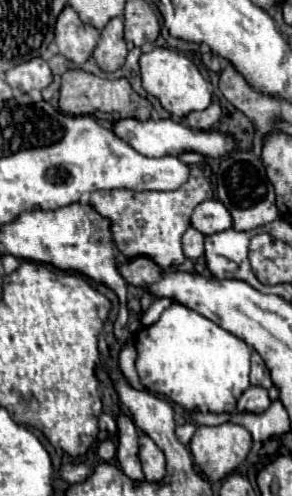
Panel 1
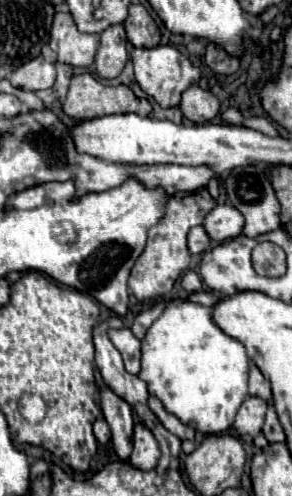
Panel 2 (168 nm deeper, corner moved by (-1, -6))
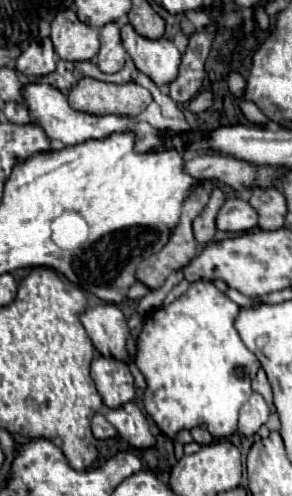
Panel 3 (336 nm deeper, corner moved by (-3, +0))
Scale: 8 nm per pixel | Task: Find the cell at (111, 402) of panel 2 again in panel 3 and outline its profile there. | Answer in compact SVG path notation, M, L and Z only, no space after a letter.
M99 356L91 364L91 378L105 406L119 408L135 398L135 380L129 366L111 356Z

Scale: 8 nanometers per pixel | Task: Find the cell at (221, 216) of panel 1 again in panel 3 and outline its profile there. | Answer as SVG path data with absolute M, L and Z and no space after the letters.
M229 198L221 206L217 214L217 228L229 232L247 232L257 226L257 212L255 208L239 198Z

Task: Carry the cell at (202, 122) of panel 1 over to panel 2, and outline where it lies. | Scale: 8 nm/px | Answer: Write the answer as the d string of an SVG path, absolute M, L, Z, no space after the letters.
M193 86L183 92L179 108L187 120L195 124L205 124L219 114L219 98L207 90L201 90L199 86Z

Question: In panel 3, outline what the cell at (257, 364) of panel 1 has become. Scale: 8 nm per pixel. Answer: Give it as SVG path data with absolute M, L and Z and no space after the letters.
M259 370L259 372L257 372L257 378L255 378L255 382L253 382L253 390L255 390L255 392L259 392L259 394L265 398L265 402L267 402L269 406L273 406L271 386L269 386L269 380L267 380L267 376L265 376L265 372L263 372L263 370Z

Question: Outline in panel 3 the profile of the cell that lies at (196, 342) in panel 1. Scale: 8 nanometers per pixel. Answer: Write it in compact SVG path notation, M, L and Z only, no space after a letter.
M191 282L189 290L171 302L169 306L157 308L145 316L143 330L137 336L137 358L135 364L145 376L147 388L143 390L143 406L159 432L167 440L175 440L181 430L205 428L217 440L229 438L237 430L237 418L241 406L251 396L251 380L261 368L257 356L245 348L233 322L239 314L239 306L231 302L213 282Z

